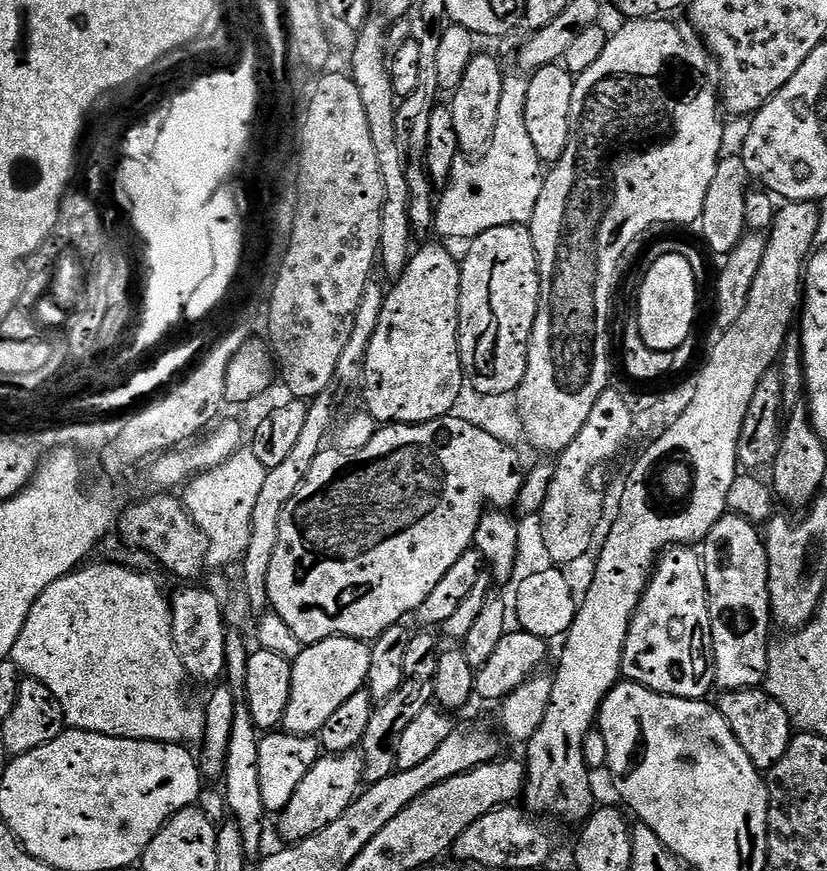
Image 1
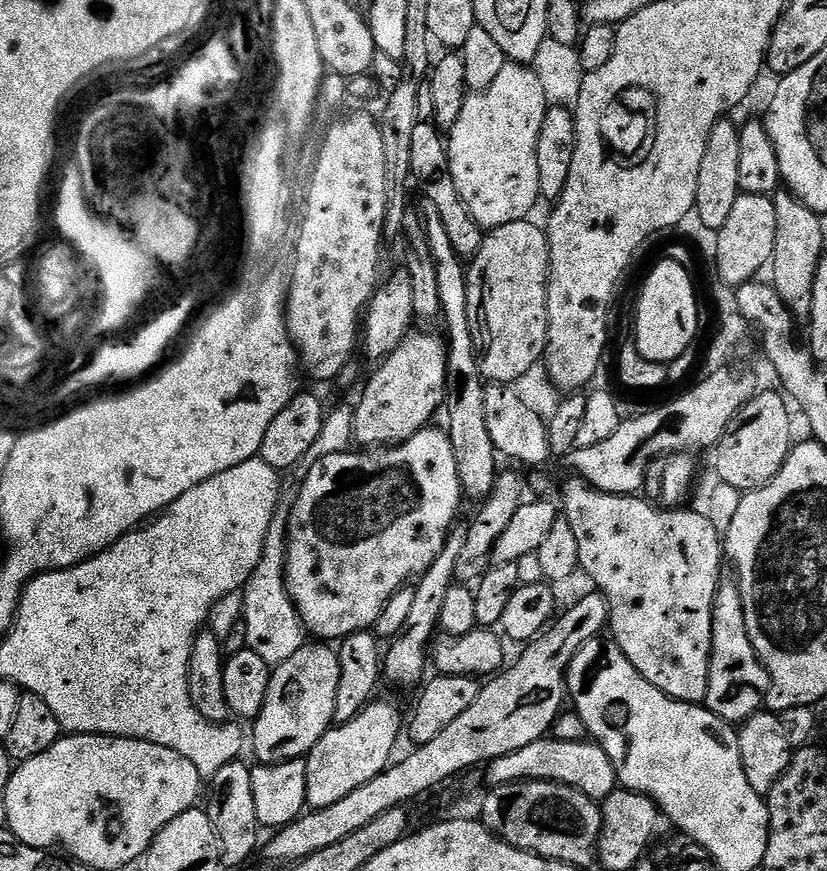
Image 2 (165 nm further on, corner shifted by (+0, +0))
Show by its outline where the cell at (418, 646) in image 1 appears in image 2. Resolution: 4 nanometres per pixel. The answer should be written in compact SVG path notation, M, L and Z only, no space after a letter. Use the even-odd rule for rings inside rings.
M460 526L453 527L448 533L448 540L444 549L434 558L434 562L424 572L423 576L415 581L414 603L410 605L410 615L402 630L394 637L391 637L392 644L382 656L382 676L385 681L389 680L396 688L408 688L415 680L423 681L424 667L429 667L430 652L429 645L433 643L440 626L440 615L442 614L442 601L446 598L446 590L450 590L456 577L456 566L458 554L462 550L465 529Z

